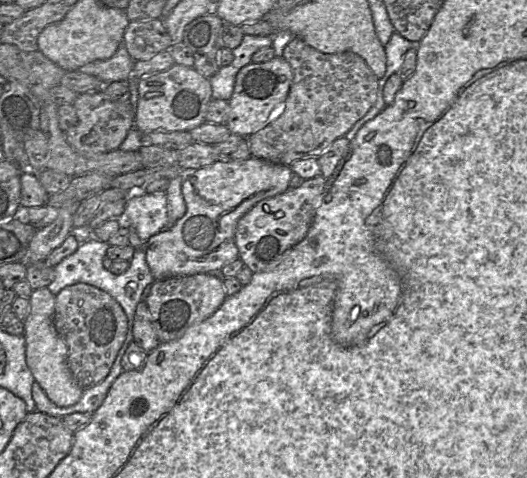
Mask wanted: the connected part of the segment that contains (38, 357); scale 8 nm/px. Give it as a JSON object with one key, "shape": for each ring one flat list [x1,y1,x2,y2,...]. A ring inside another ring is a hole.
{"shape":[[47,287,32,291,29,314,24,320,26,363,48,398,58,407,70,407,78,403,84,389,74,379,68,367,68,347,54,325,55,297]]}

